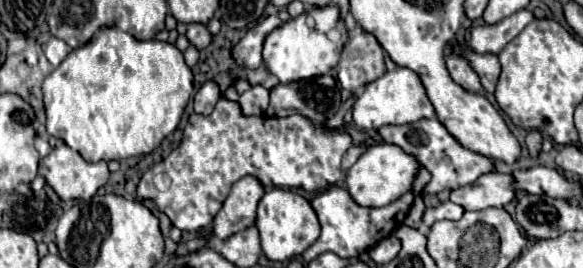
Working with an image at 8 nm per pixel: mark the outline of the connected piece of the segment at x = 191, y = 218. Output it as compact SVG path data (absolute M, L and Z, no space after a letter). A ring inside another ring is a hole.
M219 99L211 115L189 117L183 139L177 149L171 151L161 163L153 165L137 185L137 199L151 197L159 211L171 219L171 223L187 233L209 229L213 217L221 209L235 181L245 175L255 175L267 189L273 187L297 187L305 191L319 191L335 185L343 173L339 169L345 151L353 145L347 133L333 133L317 127L303 115L291 117L245 117L239 103ZM165 173L171 185L159 191L153 177Z

